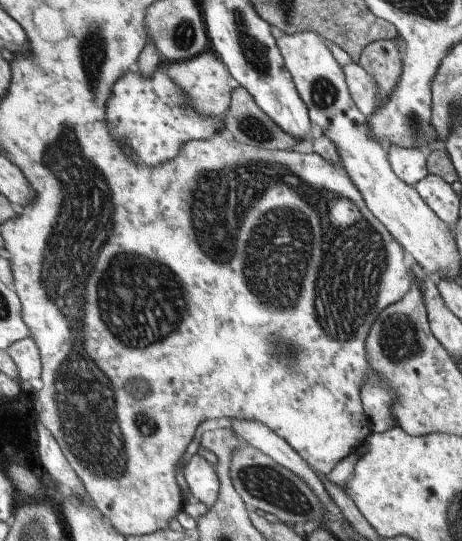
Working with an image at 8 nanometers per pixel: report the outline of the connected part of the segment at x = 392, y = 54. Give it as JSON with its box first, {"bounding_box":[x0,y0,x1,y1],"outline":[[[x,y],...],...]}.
{"bounding_box":[358,39,401,105],"outline":[[[391,39],[376,40],[364,46],[358,65],[376,80],[379,87],[377,105],[390,93],[401,72],[401,55]]]}

